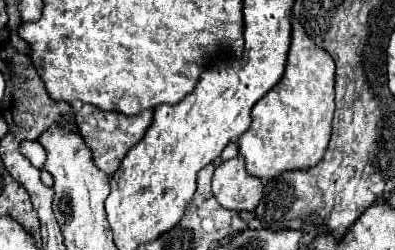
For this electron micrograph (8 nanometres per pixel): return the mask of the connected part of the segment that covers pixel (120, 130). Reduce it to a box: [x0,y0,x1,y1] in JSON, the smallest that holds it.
[77,105,153,177]

